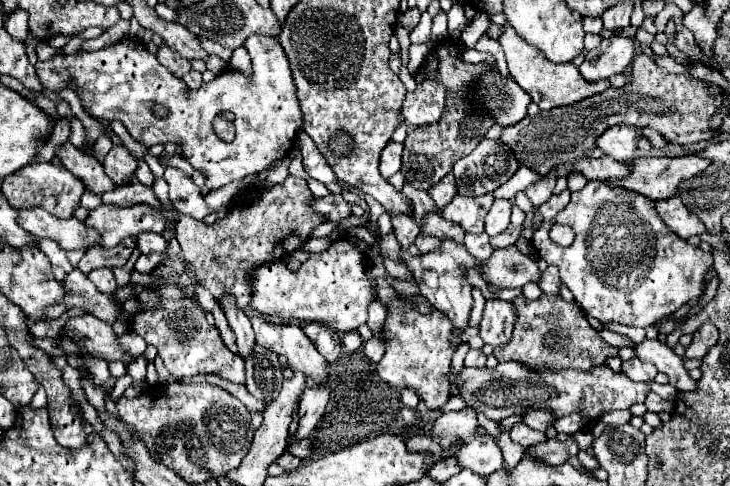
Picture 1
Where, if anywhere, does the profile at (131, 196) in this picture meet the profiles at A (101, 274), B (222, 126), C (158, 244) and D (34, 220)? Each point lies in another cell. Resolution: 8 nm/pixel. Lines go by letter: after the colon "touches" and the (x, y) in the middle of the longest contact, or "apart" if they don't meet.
A: apart
B: apart
C: apart
D: apart

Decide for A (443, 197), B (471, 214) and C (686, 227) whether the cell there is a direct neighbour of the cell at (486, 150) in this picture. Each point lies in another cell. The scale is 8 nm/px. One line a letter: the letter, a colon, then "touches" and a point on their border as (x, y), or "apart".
A: touches (454, 182)
B: touches (474, 195)
C: apart

